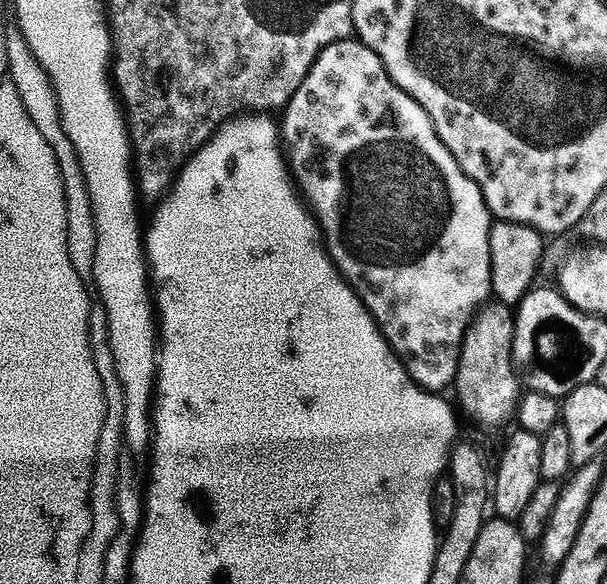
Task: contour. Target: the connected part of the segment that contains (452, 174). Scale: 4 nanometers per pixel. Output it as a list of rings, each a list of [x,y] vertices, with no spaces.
[[[358,39],[337,41],[328,45],[315,58],[307,78],[292,92],[282,114],[287,124],[285,141],[291,144],[289,149],[289,165],[297,178],[302,194],[309,202],[310,208],[317,214],[321,228],[332,242],[329,252],[336,263],[356,261],[359,264],[359,277],[375,293],[362,294],[363,304],[379,325],[383,338],[391,344],[392,349],[402,358],[402,363],[417,384],[428,391],[450,390],[455,383],[455,376],[459,373],[459,356],[463,350],[463,341],[467,338],[467,331],[471,328],[477,314],[488,304],[491,292],[491,226],[493,218],[487,208],[483,193],[479,185],[473,183],[461,171],[457,159],[441,143],[429,115],[413,98],[408,95],[387,73],[383,60],[367,45]]]

